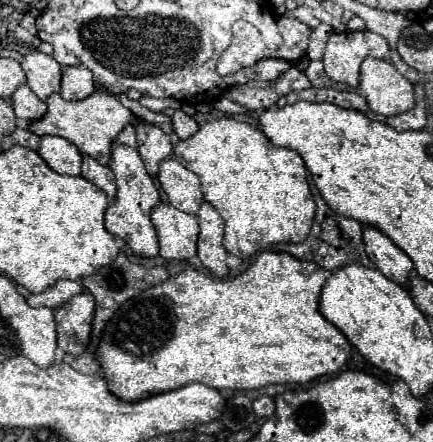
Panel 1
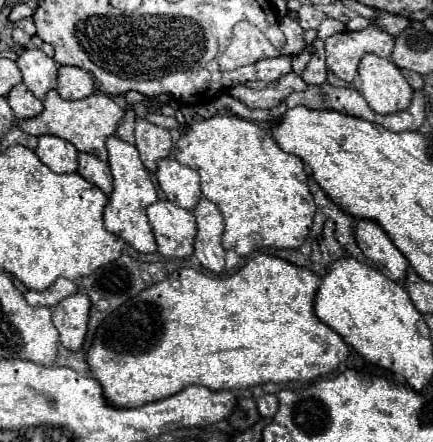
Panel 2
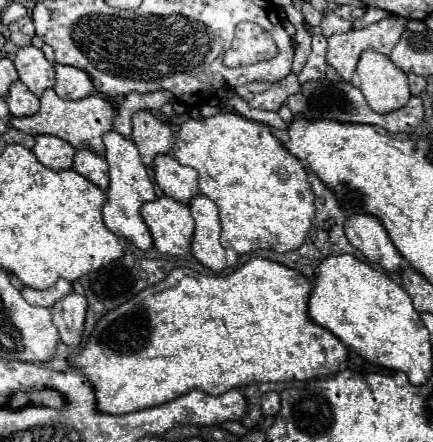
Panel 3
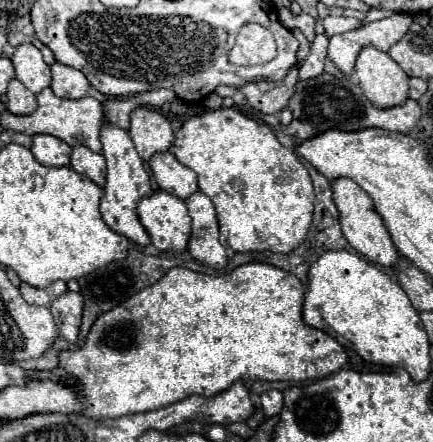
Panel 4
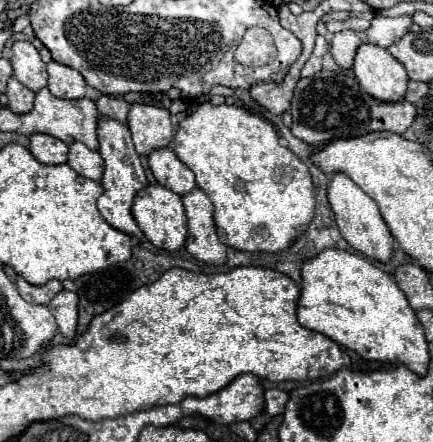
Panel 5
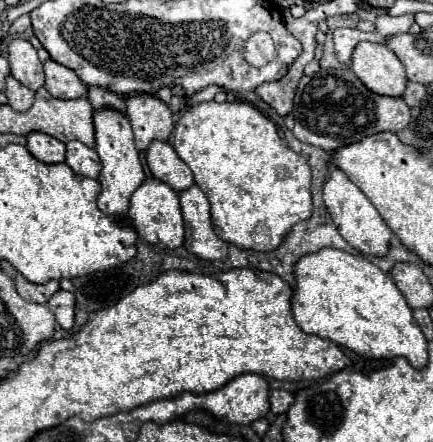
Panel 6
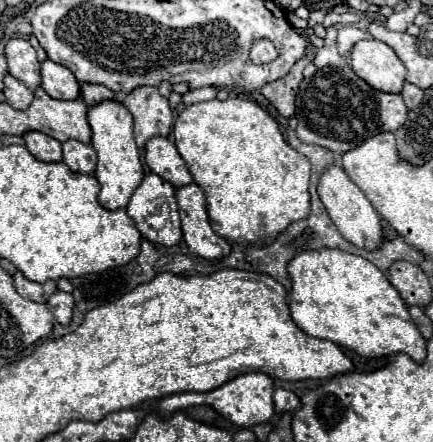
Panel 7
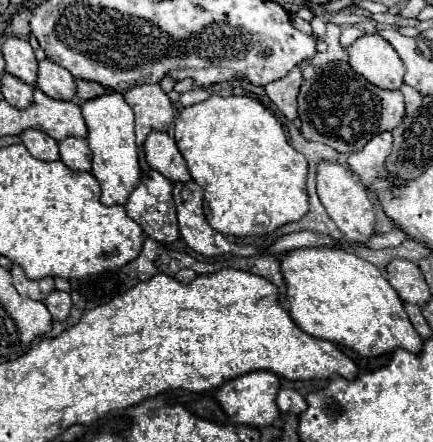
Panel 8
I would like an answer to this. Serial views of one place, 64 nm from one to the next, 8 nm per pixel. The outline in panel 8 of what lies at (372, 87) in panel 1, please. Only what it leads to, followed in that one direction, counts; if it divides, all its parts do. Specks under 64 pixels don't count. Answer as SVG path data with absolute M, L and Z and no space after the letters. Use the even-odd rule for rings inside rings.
M364 34L348 48L350 66L378 88L396 90L402 86L404 64L398 52L380 34Z

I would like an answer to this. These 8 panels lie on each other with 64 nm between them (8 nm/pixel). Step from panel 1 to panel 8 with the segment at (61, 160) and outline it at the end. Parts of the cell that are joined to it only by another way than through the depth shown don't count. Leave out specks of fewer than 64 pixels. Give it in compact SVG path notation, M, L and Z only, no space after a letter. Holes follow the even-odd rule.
M28 128L20 134L22 144L28 148L28 152L38 158L38 160L58 160L58 142L54 138L50 138L48 134L36 130L36 128Z

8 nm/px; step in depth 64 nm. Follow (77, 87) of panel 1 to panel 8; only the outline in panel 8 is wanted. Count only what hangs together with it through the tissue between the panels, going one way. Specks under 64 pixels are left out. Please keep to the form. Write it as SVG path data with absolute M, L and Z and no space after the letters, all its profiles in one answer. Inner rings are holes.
M42 60L38 64L36 88L56 100L74 100L74 94L76 94L74 76L66 68L50 60Z

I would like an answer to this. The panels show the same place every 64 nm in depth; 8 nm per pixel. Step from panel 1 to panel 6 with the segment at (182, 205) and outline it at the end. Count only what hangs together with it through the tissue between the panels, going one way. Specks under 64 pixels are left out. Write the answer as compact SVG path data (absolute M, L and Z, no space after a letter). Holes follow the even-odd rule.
M154 140L146 150L146 162L154 178L166 182L176 192L182 192L194 184L190 168L180 160L176 150L162 140Z

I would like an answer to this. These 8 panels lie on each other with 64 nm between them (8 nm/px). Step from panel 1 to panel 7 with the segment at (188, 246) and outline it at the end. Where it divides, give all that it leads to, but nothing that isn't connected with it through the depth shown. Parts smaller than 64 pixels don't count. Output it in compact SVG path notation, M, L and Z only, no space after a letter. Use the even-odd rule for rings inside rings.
M150 172L144 176L142 184L134 190L128 206L126 206L128 216L136 222L136 228L142 232L144 238L148 238L154 244L162 244L162 246L174 246L180 242L182 238L182 230L180 230L180 218L178 218L178 204L176 204L176 196L174 196L174 186L170 182L166 182L164 178L160 178L158 174Z

